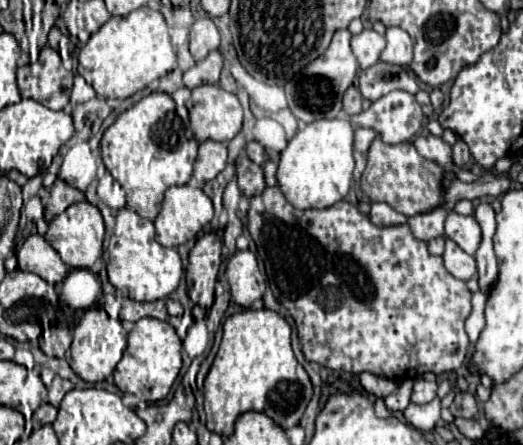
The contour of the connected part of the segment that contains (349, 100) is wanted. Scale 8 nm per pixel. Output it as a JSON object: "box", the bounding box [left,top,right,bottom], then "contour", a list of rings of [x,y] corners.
{"box":[344,86,362,116],"contour":[[[350,86],[346,92],[344,92],[344,114],[348,116],[354,116],[354,114],[360,114],[362,112],[362,96],[358,92],[356,86]]]}

